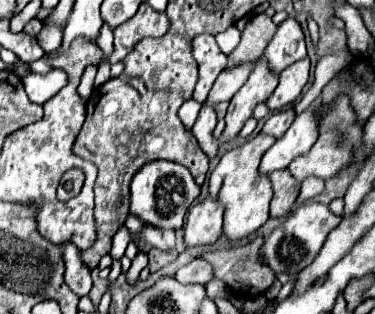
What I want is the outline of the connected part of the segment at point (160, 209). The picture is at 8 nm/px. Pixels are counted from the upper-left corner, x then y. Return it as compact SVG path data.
M151 160L145 162L131 180L131 212L157 228L177 230L183 224L185 212L199 196L199 190L199 184L193 180L191 172L185 166L171 160Z

